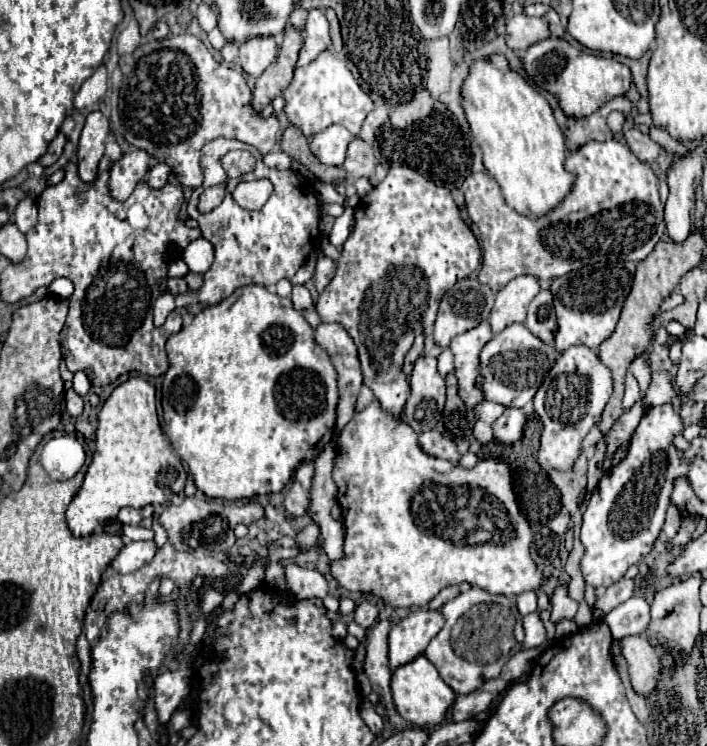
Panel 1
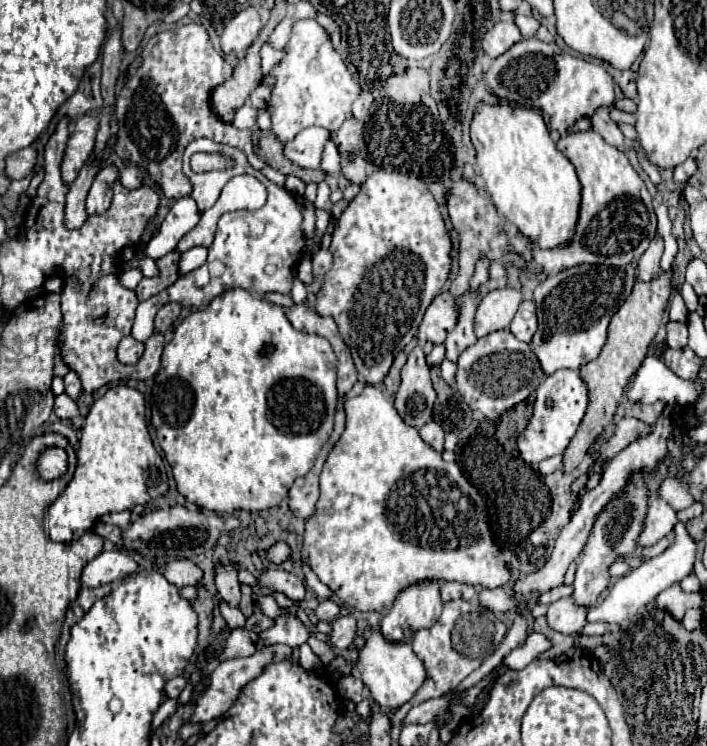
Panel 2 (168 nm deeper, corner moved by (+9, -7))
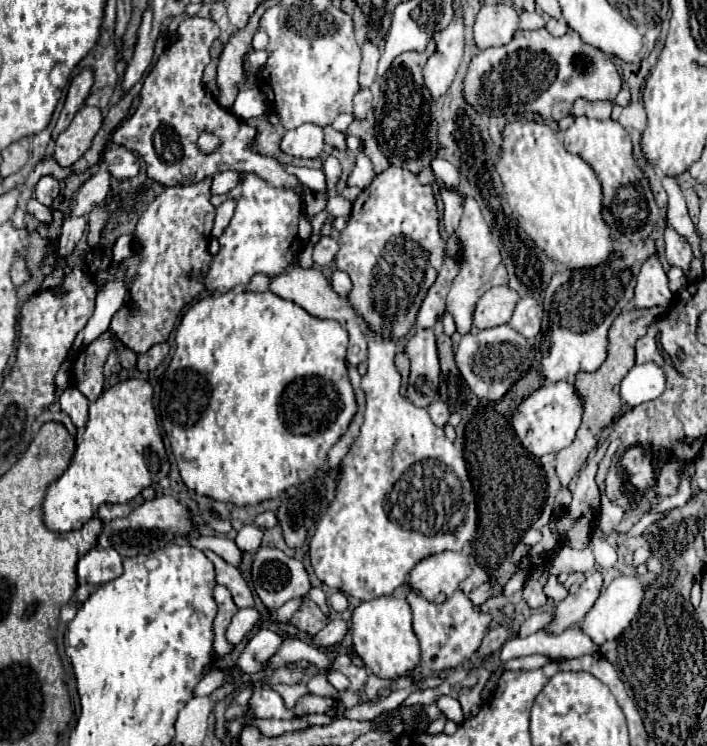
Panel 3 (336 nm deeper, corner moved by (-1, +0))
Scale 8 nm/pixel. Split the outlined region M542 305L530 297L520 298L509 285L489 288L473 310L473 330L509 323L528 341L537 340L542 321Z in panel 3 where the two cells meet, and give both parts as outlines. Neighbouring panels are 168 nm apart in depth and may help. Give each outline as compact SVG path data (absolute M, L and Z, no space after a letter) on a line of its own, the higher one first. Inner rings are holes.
M509 285L489 288L475 303L473 330L484 330L507 324L519 300L519 294Z
M524 297L517 302L508 323L511 328L518 330L519 334L528 341L533 342L540 334L542 315L542 305L539 305L533 298Z

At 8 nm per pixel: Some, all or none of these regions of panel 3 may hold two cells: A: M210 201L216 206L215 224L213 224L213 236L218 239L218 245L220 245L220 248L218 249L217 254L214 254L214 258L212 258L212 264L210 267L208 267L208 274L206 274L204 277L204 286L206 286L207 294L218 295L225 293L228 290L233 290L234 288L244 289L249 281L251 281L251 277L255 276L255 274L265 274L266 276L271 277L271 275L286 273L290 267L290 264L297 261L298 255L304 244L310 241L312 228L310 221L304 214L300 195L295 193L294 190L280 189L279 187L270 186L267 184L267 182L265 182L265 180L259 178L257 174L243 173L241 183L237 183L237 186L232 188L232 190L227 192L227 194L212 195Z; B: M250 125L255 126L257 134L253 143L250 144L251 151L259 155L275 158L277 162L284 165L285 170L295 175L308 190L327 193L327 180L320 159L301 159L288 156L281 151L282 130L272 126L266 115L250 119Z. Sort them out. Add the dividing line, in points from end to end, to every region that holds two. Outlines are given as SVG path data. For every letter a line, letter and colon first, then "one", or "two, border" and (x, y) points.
A: two, border (216, 206), (230, 197), (235, 202), (230, 220), (218, 236), (218, 239)
B: two, border (284, 165), (294, 164), (315, 168)

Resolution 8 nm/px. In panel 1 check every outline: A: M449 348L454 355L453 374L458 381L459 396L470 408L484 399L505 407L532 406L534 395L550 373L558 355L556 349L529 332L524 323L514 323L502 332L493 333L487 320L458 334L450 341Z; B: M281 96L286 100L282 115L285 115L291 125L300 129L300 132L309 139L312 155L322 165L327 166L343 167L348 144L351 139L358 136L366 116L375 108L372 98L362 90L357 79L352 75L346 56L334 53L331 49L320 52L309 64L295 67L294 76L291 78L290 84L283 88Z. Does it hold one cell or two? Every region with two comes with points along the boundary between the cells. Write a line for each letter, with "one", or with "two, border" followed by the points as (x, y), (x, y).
A: two, border (493, 333), (478, 352), (478, 373), (480, 377), (478, 388), (484, 398)
B: two, border (355, 136), (343, 125), (332, 123), (318, 130), (309, 139)

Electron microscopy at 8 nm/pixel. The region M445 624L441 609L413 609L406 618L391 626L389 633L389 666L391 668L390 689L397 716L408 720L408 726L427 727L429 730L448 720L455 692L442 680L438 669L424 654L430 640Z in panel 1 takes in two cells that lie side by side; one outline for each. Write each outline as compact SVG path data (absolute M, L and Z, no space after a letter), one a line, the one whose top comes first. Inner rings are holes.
M413 609L406 618L391 626L389 633L389 666L403 666L423 654L430 640L445 624L441 609Z
M420 654L411 662L391 669L390 689L397 716L408 720L408 726L427 727L429 730L448 720L451 702L454 702L455 692L442 680L438 669L426 655Z

